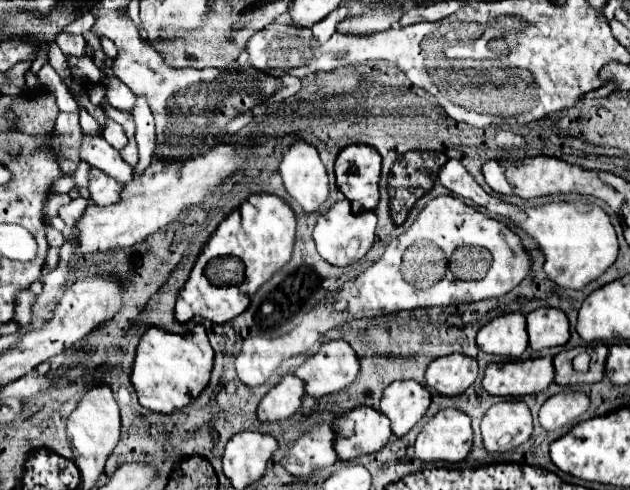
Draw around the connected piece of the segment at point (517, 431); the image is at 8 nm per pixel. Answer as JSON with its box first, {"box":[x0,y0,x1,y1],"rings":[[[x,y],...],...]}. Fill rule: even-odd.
{"box":[482,401,532,453],"rings":[[[522,401],[492,405],[482,419],[482,439],[490,453],[506,453],[532,435],[532,415]]]}

